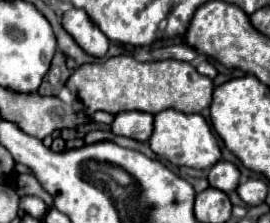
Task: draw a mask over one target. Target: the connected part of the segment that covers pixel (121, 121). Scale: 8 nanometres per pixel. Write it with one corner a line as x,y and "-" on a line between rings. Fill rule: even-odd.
123,111
123,113
115,115
115,119
111,123
111,131
115,135
125,135
125,137
133,137
137,141
147,141
151,135
151,125
153,125
151,113

